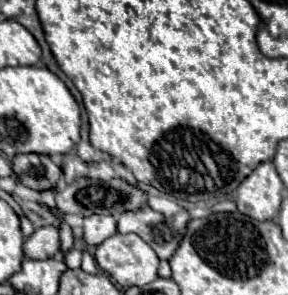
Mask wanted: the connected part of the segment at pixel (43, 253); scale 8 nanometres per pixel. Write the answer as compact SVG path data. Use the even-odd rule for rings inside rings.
M40 227L24 241L24 255L30 259L50 259L60 251L58 227Z

